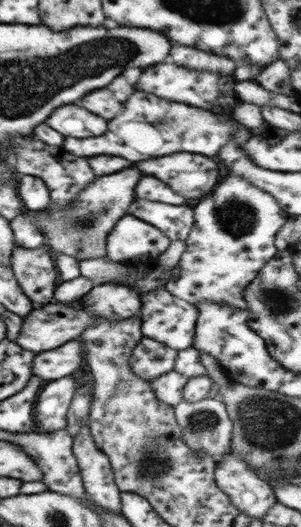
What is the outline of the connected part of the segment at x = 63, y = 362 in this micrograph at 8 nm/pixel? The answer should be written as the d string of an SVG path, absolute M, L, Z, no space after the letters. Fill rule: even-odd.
M67 342L61 348L41 352L33 360L33 375L44 382L57 380L63 376L77 374L81 364L86 360L85 345L81 342ZM61 350L61 354L59 354Z

